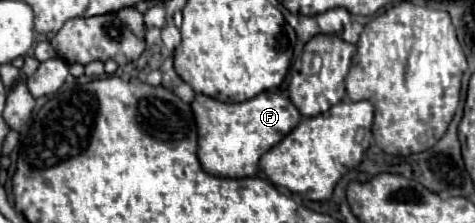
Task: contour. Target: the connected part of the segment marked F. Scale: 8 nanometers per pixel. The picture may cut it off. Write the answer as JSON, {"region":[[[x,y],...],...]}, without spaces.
{"region":[[[278,90],[263,91],[255,99],[243,103],[219,103],[207,95],[195,95],[191,107],[199,133],[197,157],[203,169],[211,175],[231,179],[255,177],[261,155],[275,147],[301,121],[297,107]]]}

